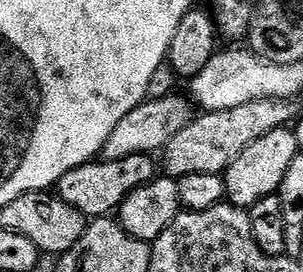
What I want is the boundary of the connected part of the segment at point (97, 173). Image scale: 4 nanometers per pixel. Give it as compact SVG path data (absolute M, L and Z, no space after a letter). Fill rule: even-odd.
M151 155L121 157L121 161L92 161L77 169L69 169L57 184L61 201L73 205L88 220L101 219L118 212L119 206L135 189L147 186L157 177L157 163Z

